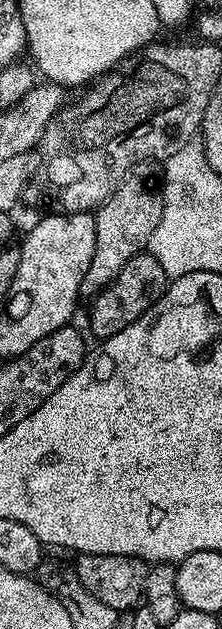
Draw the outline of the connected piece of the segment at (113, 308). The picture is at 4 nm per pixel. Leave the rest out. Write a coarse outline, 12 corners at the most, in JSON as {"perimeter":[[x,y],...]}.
{"perimeter":[[150,251],[90,298],[91,333],[112,337],[163,297]]}

